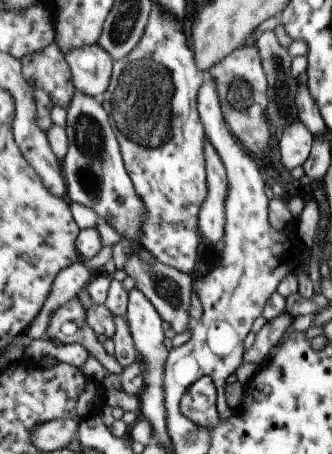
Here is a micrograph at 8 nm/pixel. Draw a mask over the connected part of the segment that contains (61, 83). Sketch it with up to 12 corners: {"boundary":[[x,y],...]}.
{"boundary":[[53,42],[18,59],[23,78],[66,108],[75,92]]}

